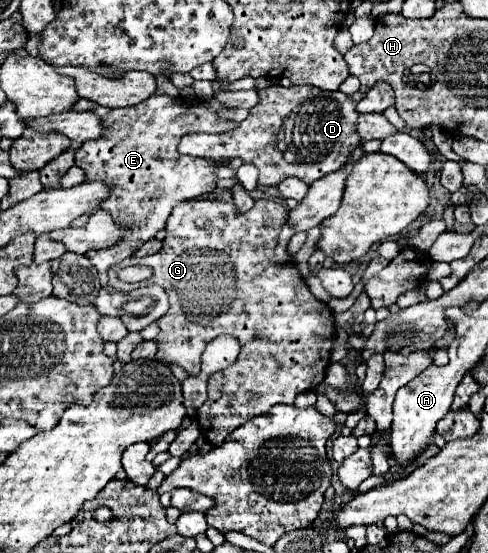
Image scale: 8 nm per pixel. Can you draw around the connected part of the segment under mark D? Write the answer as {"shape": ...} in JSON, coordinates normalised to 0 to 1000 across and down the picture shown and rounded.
{"shape":[[[553,154],[529,168],[533,186],[512,197],[508,215],[500,215],[484,237],[455,244],[389,241],[369,255],[365,273],[373,280],[434,288],[447,298],[467,295],[475,284],[492,284],[500,295],[516,295],[533,306],[529,335],[566,338],[590,320],[607,320],[627,335],[639,335],[643,327],[697,309],[721,273],[738,262],[738,244],[730,237],[730,186],[746,168],[734,165],[725,172],[705,172],[701,165],[660,165],[639,154],[594,161]]]}

